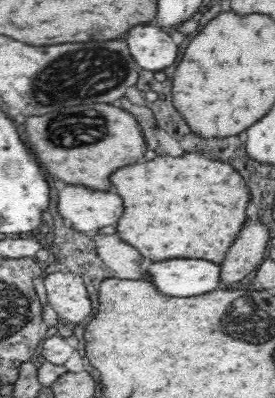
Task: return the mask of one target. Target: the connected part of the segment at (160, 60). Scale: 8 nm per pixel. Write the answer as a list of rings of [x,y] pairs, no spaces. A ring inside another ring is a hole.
[[[153,23],[136,25],[126,38],[131,56],[144,70],[164,70],[176,62],[178,45],[170,34],[163,32]]]

